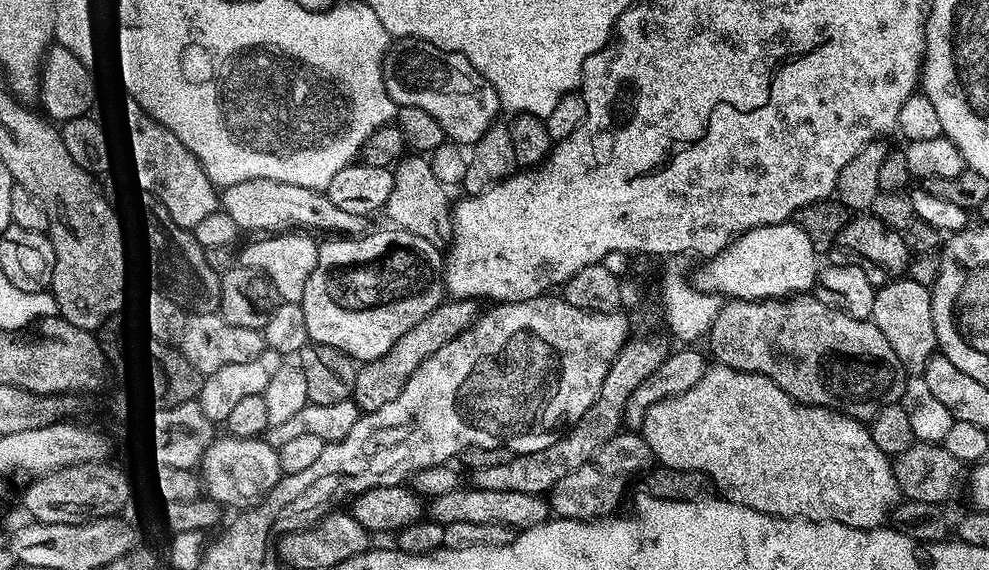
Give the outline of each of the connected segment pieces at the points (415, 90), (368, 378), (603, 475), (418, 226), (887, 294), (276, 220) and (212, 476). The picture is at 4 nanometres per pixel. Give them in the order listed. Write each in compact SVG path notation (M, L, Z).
M406 36L397 39L389 47L384 55L384 85L394 103L398 106L418 106L426 110L426 114L433 116L442 126L445 137L460 146L475 146L482 134L486 134L486 130L497 123L499 116L496 115L501 115L502 112L494 86L490 86L485 76L478 74L476 67L465 56L447 52L444 48L418 38Z
M446 300L435 308L420 323L416 323L395 343L382 359L367 361L357 371L356 401L365 413L373 412L386 406L387 402L396 401L398 395L409 381L410 375L418 370L418 366L437 353L438 350L458 337L472 324L477 313L477 305L470 300Z
M606 444L600 450L598 463L589 462L580 465L572 474L558 481L547 493L549 509L559 519L598 520L613 515L617 511L616 507L626 496L620 491L620 484L629 487L625 480L620 480L620 476L624 476L624 468L628 468L628 464L640 464L640 452L636 452L636 448L632 448L632 452L620 452L620 448L610 448Z
M420 154L407 155L395 165L393 176L393 188L386 205L386 213L392 220L390 222L426 238L436 247L445 247L454 231L452 208L450 204L448 206L447 191L434 176L430 162Z
M893 278L879 285L870 319L878 326L878 330L882 330L882 335L885 336L886 342L890 342L894 354L898 354L898 362L902 362L905 373L923 373L928 359L938 348L930 288L919 285L910 278Z
M247 180L237 184L227 185L222 192L222 210L238 222L238 226L245 232L252 234L288 234L293 230L312 230L308 228L325 228L328 234L348 234L351 228L362 224L361 217L339 209L328 194L323 191L307 188L306 186L290 186L286 182L273 180Z
M224 434L206 450L198 465L198 475L203 491L217 504L252 506L262 501L281 480L280 453L267 439Z

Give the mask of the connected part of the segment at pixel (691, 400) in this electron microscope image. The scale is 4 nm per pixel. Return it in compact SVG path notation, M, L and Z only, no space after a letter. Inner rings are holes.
M713 363L705 367L702 378L698 378L698 382L690 386L690 390L650 406L650 410L646 410L644 415L642 435L649 444L653 457L663 467L705 472L712 478L715 491L723 499L738 506L750 506L750 510L758 510L762 514L784 516L788 520L833 520L851 528L879 528L889 519L900 496L900 488L896 485L892 469L892 460L882 450L878 450L871 431L861 421L852 416L844 416L833 408L815 408L812 404L799 404L798 401L788 397L774 382L770 382L770 378L762 374L727 368L724 364Z

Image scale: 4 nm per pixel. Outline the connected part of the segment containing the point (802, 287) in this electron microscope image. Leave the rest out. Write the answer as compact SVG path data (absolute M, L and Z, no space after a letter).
M784 221L780 224L767 224L765 227L752 228L750 231L744 232L742 235L738 236L731 243L727 245L718 255L711 257L705 264L704 268L700 269L692 277L692 284L697 291L704 292L708 295L721 296L727 299L739 299L739 300L767 300L767 299L779 299L786 298L790 295L804 294L811 291L815 287L816 276L820 269L820 262L816 260L816 245L813 243L812 239L809 238L808 231L805 227L801 228L796 225L793 221Z

